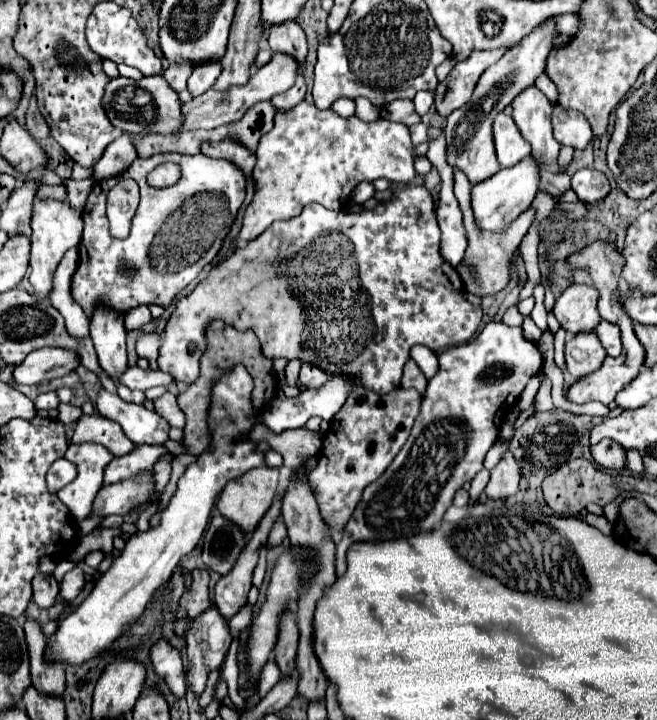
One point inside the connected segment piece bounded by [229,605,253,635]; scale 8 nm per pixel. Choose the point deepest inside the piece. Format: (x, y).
(241, 620)

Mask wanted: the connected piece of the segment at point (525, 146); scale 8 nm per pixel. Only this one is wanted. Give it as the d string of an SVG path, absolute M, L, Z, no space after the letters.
M499 113L493 121L493 141L501 167L513 167L531 153L531 143L519 133L511 115Z

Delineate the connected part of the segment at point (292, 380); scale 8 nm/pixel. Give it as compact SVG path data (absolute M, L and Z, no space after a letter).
M295 359L295 361L289 361L287 367L285 367L285 377L287 377L287 385L295 387L297 383L297 375L299 375L299 369L301 369L301 361Z

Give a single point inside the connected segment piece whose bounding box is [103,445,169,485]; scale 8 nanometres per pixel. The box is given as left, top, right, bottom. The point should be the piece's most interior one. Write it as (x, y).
(142, 460)

